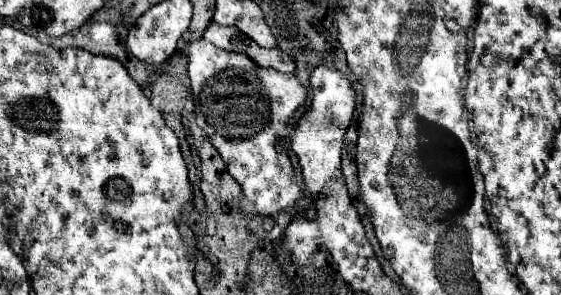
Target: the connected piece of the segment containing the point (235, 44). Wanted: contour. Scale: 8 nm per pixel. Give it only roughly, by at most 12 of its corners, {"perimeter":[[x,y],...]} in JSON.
{"perimeter":[[210,23],[204,31],[220,49],[244,53],[248,41],[236,27]]}

